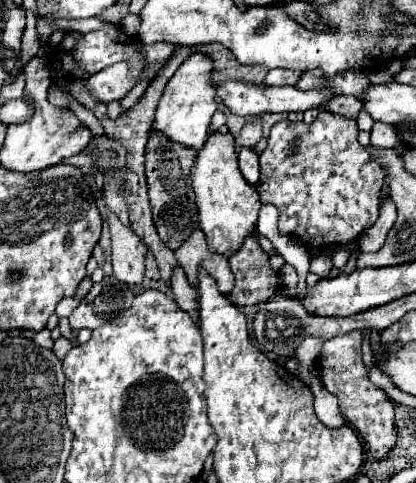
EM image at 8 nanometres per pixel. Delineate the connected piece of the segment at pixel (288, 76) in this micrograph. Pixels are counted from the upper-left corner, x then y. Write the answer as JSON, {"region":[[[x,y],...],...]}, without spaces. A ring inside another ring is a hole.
{"region":[[[278,68],[278,70],[270,70],[264,84],[270,84],[270,86],[282,86],[282,84],[290,84],[290,86],[296,86],[298,78],[302,76],[302,72],[298,70],[286,70],[286,68]]]}

